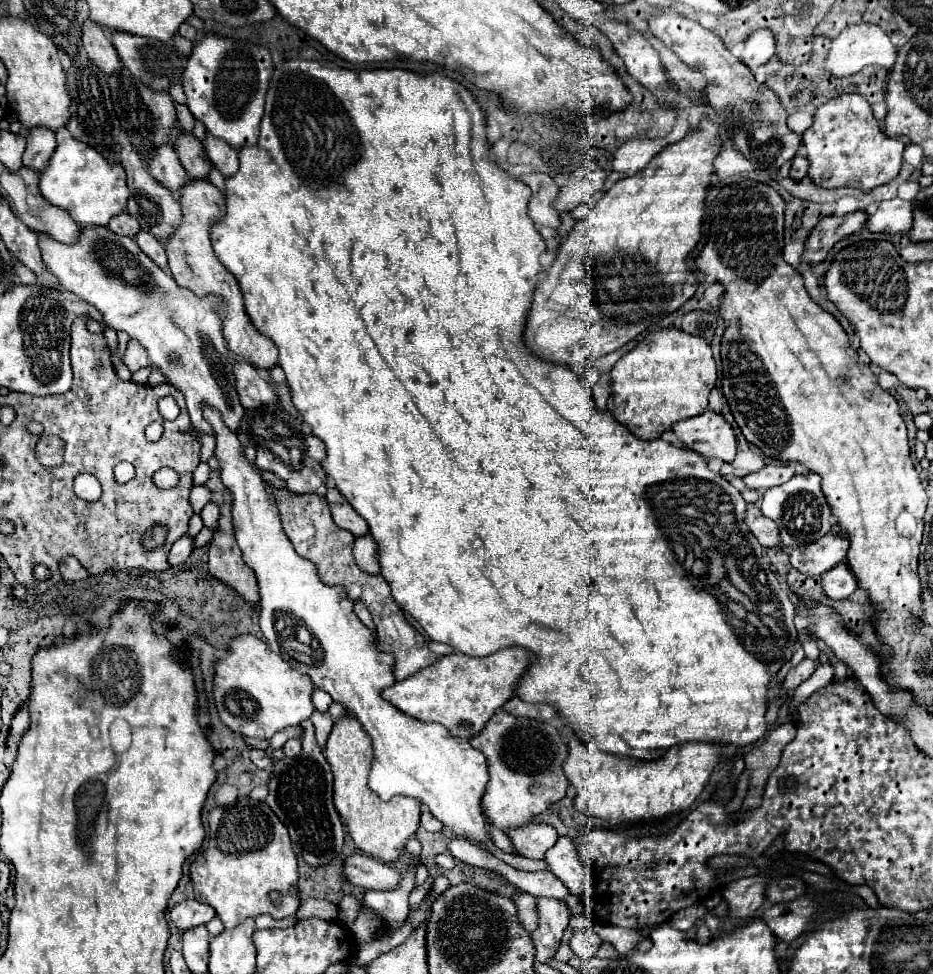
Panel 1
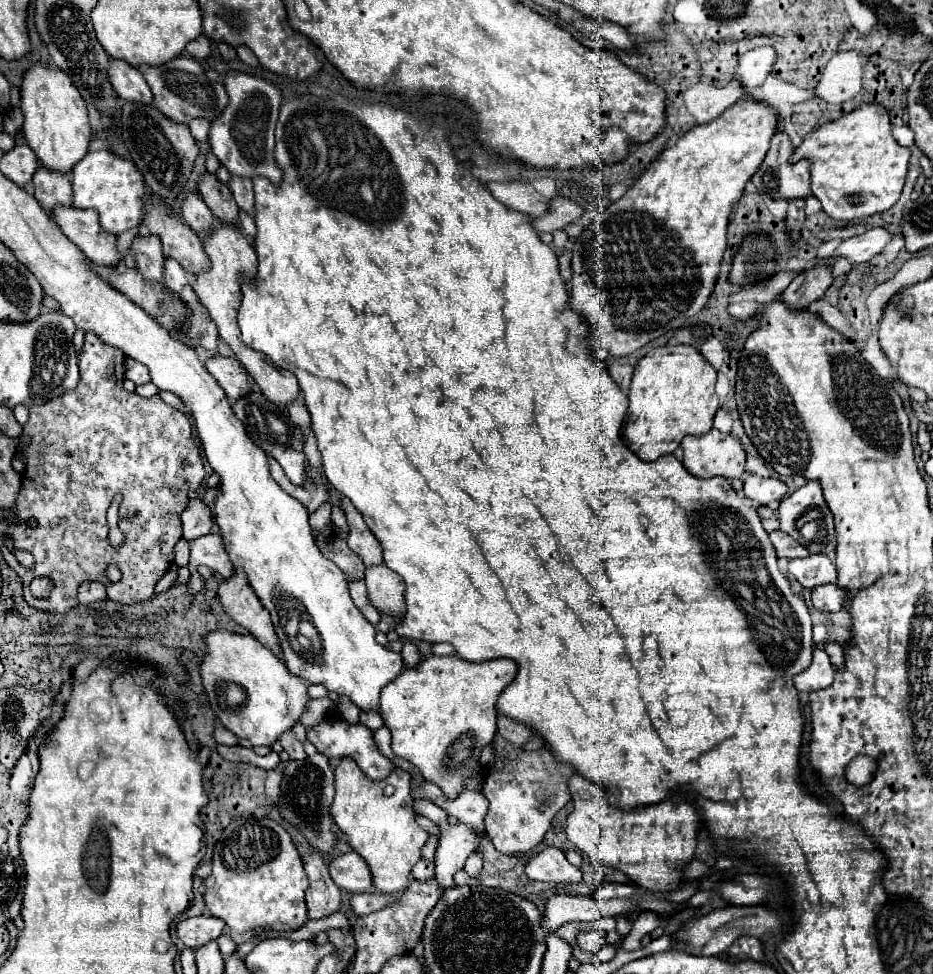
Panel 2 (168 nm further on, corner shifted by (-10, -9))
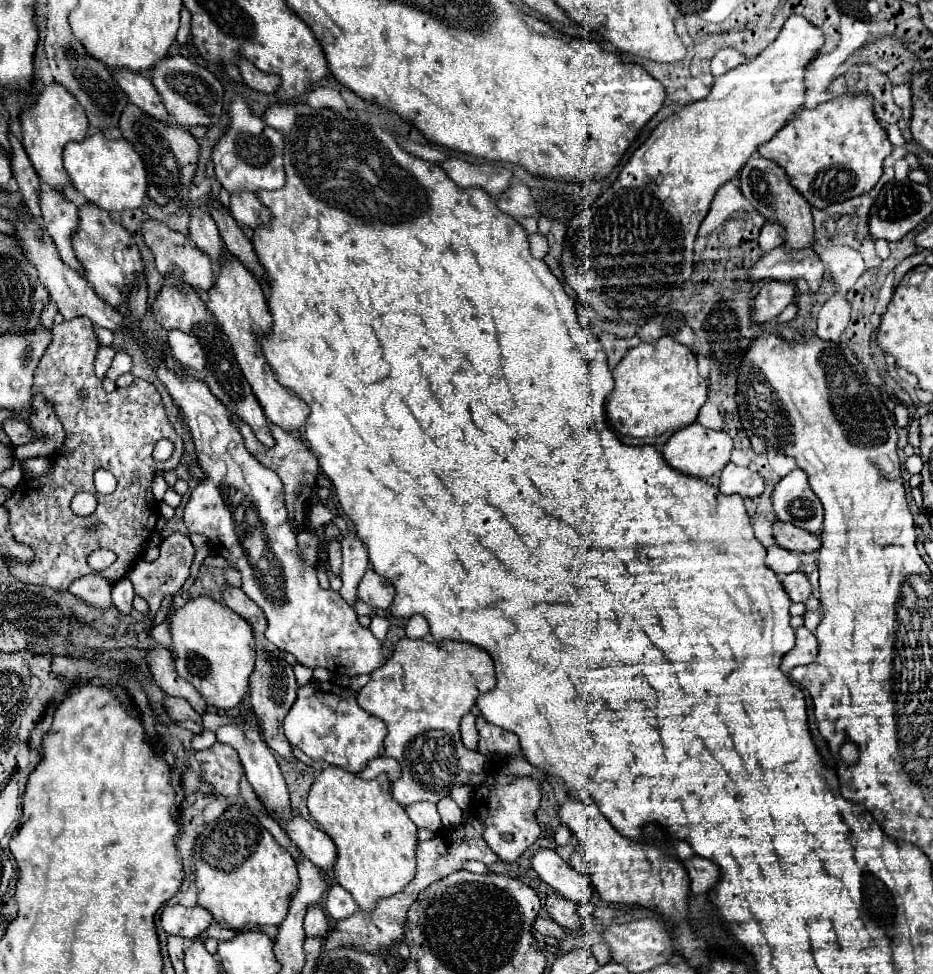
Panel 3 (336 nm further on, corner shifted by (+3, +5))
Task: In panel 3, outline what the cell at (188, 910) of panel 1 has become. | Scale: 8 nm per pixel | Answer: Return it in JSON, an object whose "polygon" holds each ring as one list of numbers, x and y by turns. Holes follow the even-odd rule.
{"polygon":[[167,905,161,913,161,927,167,935,179,935,183,939,195,939,201,935,209,923,211,915,195,905,195,907,183,907,183,905]]}

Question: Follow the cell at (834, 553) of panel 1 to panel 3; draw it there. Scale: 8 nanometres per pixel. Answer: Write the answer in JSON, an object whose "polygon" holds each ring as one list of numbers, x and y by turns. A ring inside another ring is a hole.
{"polygon":[[771,545,767,547,767,557,765,557,765,565,769,569,773,569,777,575,787,575,799,569,799,555,793,551,785,551,779,545]]}

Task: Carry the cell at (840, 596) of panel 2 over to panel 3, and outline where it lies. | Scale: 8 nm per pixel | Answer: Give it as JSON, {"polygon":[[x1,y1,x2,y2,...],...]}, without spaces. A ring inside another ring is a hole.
{"polygon":[[799,571,781,577,781,583,783,583,783,589,787,591,791,601,807,601,807,597,811,595,809,579]]}

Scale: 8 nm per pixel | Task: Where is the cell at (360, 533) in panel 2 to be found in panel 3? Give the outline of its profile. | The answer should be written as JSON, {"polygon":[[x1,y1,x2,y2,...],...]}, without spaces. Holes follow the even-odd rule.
{"polygon":[[349,535,341,541,343,547,343,565,341,565,341,579,343,579,343,587,341,587,341,597,349,603,355,605,357,601,357,585,361,581,361,577,365,575,365,571,369,569,369,561,367,561,367,551,365,545,359,537]]}

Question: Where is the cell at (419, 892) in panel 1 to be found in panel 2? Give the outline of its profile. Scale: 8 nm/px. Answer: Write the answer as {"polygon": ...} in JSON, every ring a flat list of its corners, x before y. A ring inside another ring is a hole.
{"polygon":[[420,859,416,865,414,865,414,873,412,873,418,881,422,883,428,883,434,879,434,865,432,863,426,863,424,859]]}

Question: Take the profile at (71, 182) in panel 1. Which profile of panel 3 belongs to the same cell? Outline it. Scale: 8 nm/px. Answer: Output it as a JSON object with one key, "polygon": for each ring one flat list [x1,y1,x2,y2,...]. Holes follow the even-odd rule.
{"polygon":[[101,133,87,137,81,143,67,143,63,153,65,169,73,187,81,191,89,203,105,211,125,211,143,205,147,195,147,173,141,157,125,139,107,139]]}

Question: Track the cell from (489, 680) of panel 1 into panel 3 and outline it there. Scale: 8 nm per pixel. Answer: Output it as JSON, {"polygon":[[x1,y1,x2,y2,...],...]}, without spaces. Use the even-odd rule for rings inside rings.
{"polygon":[[401,639,393,645,393,655,387,663,371,673,371,681,359,691,359,705,371,715,379,717,387,725,385,753,381,757,393,757,401,765,401,777,393,781,393,795,399,805,407,807,417,801,437,803,447,797,457,785,471,785,469,779,475,773,489,769,489,759,477,751,469,751,459,737,459,721,475,707,479,693,495,687,493,659,487,651,469,643,447,641,445,645,427,643,423,639]]}

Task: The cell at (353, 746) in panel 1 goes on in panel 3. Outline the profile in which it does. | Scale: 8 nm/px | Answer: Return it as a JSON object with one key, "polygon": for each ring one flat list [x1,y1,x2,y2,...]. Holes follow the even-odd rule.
{"polygon":[[339,767,323,769,307,795,307,807,317,825,333,839,337,847,337,861,333,873,337,883,347,889,361,911,369,913,375,909,379,899,395,895,415,877,415,849,417,849,417,827,405,813,405,809,391,797,391,781,385,773,375,779,361,779]]}

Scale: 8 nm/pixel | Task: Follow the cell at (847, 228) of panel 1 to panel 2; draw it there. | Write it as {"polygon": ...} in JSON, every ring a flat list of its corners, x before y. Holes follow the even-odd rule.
{"polygon":[[832,265,830,267,810,267,796,275,796,279,784,289,782,299,794,307,804,309,812,301,820,299,824,291,832,285]]}

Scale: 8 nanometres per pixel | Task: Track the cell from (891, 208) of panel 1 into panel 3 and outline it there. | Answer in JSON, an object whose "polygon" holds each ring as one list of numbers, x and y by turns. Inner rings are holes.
{"polygon":[[783,247,773,249,763,255,745,275,749,283,759,283,761,279,777,281,797,281,805,279,811,293,819,291,823,279,823,265,813,249,801,249,799,253,787,253]]}

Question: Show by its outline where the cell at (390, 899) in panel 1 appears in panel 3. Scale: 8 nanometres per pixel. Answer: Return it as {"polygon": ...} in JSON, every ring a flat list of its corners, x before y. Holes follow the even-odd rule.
{"polygon":[[339,885,329,889,327,899,325,899,325,907,327,907,329,917,335,919,335,921,341,921,341,919,345,919,345,917,349,917,349,915,353,915,357,911,357,903,353,901,351,893,345,891]]}

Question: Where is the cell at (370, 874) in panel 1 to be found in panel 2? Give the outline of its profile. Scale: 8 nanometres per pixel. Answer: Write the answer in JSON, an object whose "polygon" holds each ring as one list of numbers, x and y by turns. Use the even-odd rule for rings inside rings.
{"polygon":[[354,851,332,859,330,877,340,889,348,893,372,893,374,891,370,867,366,867,366,861]]}

